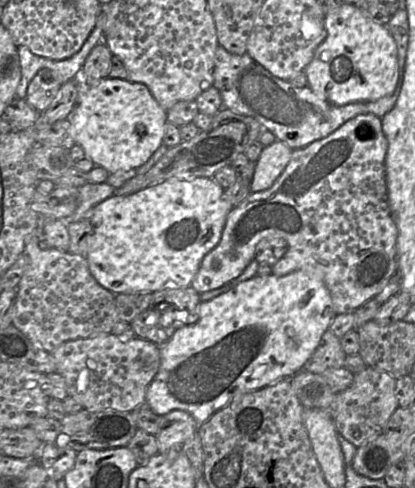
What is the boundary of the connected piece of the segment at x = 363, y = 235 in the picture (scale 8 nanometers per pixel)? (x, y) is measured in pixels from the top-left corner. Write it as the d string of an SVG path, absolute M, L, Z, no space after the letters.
M373 114L358 115L327 137L293 150L285 170L269 189L251 192L232 208L220 241L202 259L190 286L201 294L225 285L255 259L261 240L279 237L286 240L287 250L272 266L272 274L283 276L294 271L307 271L323 281L336 314L355 311L374 298L398 271L398 229L387 197L387 152L388 141L382 119Z

